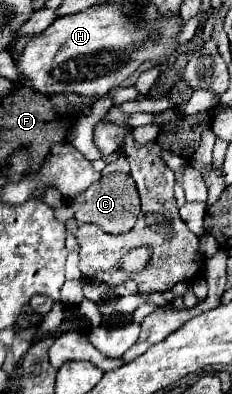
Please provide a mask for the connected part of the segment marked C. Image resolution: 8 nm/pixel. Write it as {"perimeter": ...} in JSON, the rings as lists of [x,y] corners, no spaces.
{"perimeter":[[[108,173],[108,175],[102,175],[100,181],[96,181],[86,191],[72,197],[70,207],[74,209],[74,219],[80,225],[94,223],[102,227],[106,233],[120,235],[120,233],[128,233],[134,227],[140,213],[140,197],[138,197],[134,179],[128,173]]]}

